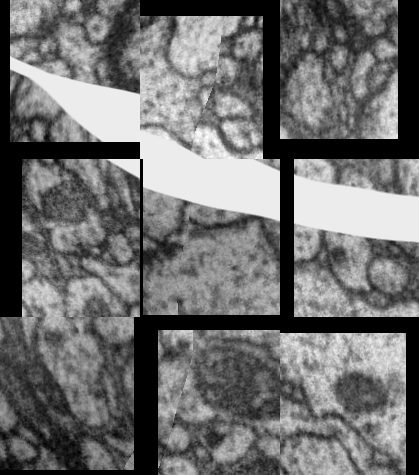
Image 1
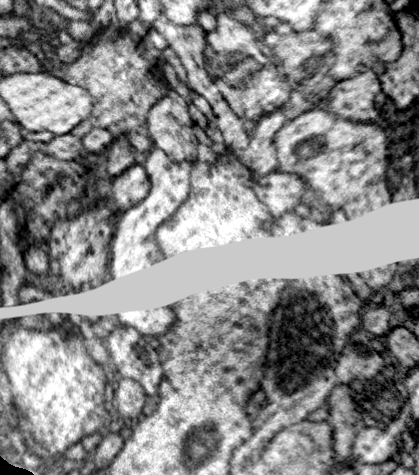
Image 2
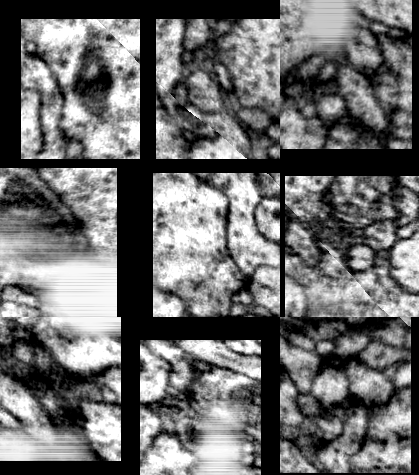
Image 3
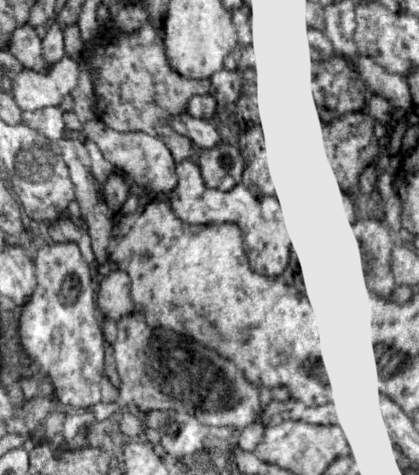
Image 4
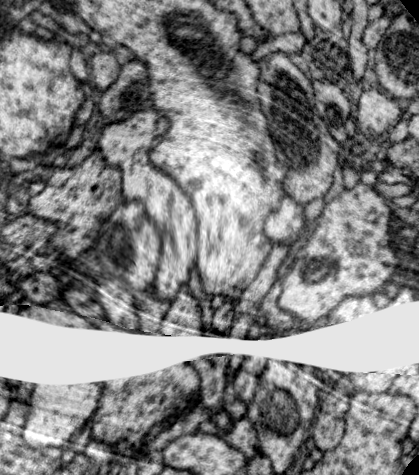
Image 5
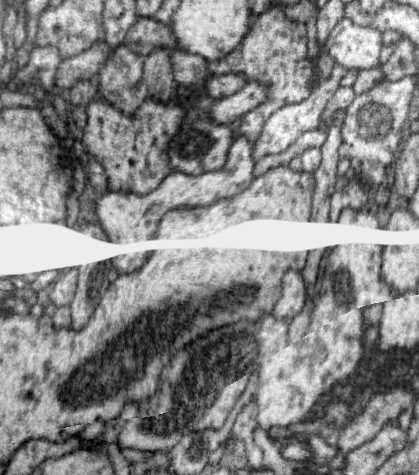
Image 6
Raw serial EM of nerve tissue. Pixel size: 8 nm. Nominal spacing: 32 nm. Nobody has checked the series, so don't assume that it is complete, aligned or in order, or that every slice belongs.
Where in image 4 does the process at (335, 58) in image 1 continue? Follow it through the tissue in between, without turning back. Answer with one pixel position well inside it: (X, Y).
(381, 110)

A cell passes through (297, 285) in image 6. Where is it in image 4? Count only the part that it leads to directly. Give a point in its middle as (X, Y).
(114, 300)

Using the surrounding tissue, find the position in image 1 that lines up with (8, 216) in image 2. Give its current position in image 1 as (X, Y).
(331, 9)

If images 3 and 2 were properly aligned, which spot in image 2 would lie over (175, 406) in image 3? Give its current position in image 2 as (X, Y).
(302, 99)

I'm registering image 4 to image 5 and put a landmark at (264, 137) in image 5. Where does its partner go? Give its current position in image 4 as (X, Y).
(187, 331)

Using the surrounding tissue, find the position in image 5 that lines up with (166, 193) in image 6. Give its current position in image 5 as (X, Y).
(135, 172)

